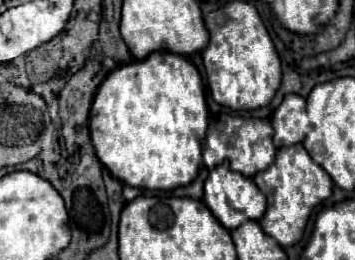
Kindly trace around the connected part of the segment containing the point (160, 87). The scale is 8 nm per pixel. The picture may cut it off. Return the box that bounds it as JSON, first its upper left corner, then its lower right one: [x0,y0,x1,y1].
[90,52,208,190]

